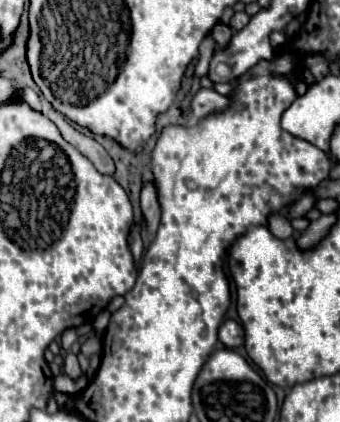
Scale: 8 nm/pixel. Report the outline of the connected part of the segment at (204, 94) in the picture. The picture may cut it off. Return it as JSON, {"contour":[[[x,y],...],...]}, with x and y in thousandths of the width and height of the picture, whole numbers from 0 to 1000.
{"contour":[[[585,211],[562,239],[568,268],[638,268],[674,249],[674,235],[626,211]]]}

